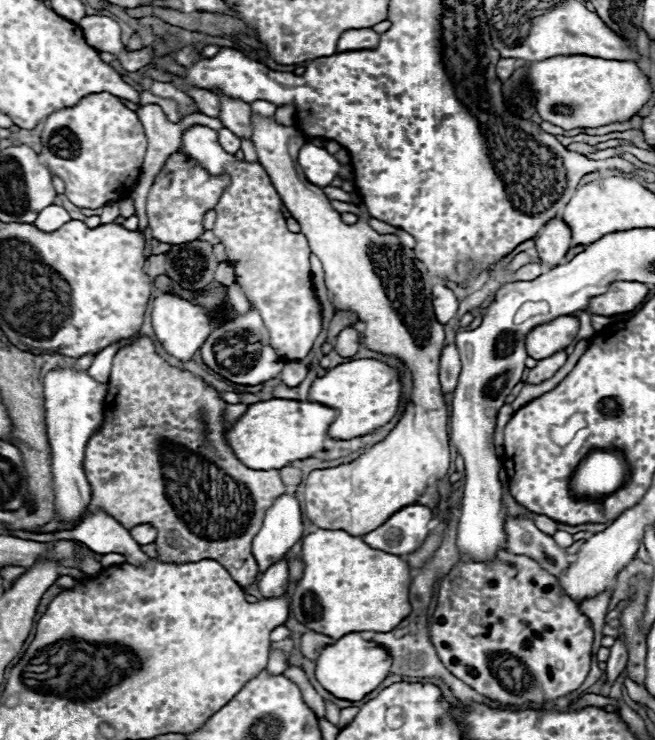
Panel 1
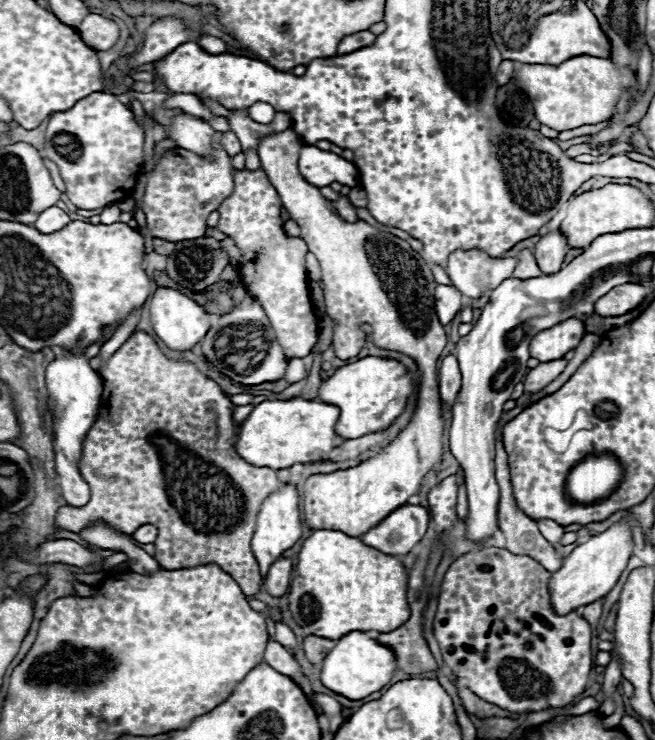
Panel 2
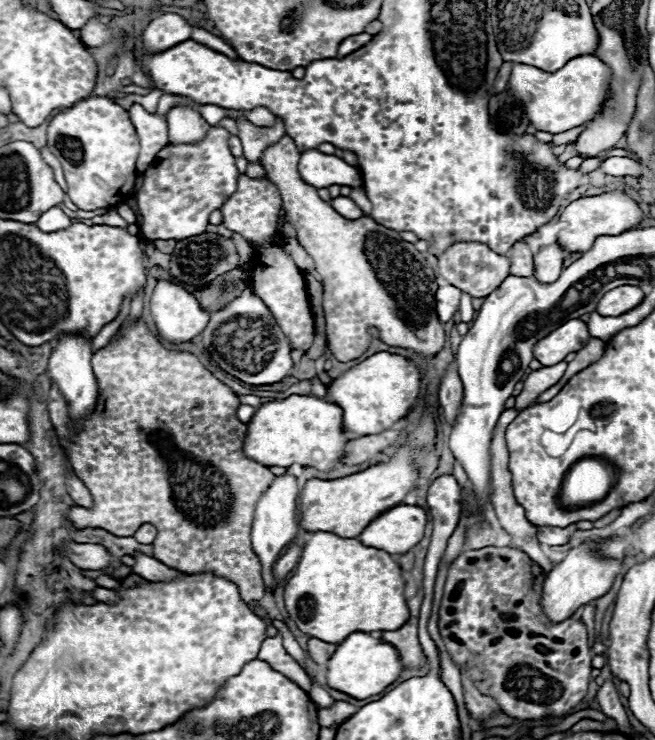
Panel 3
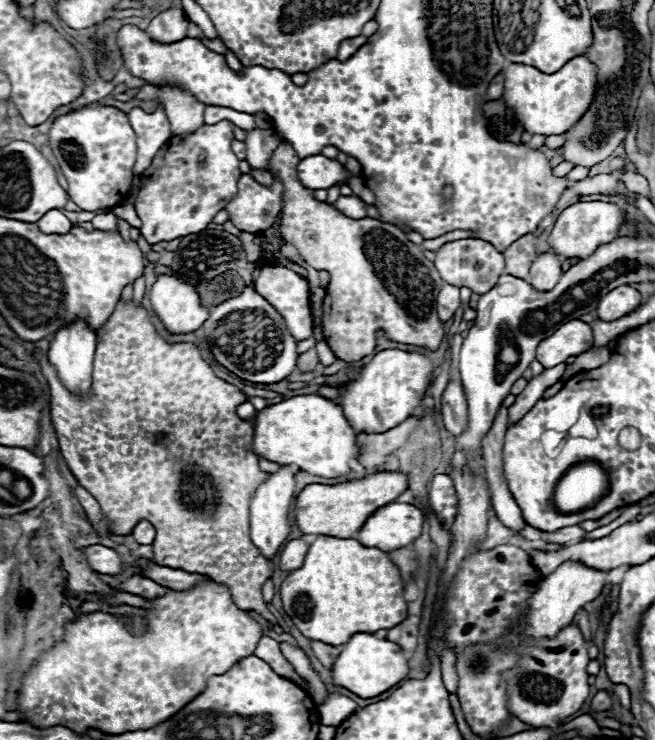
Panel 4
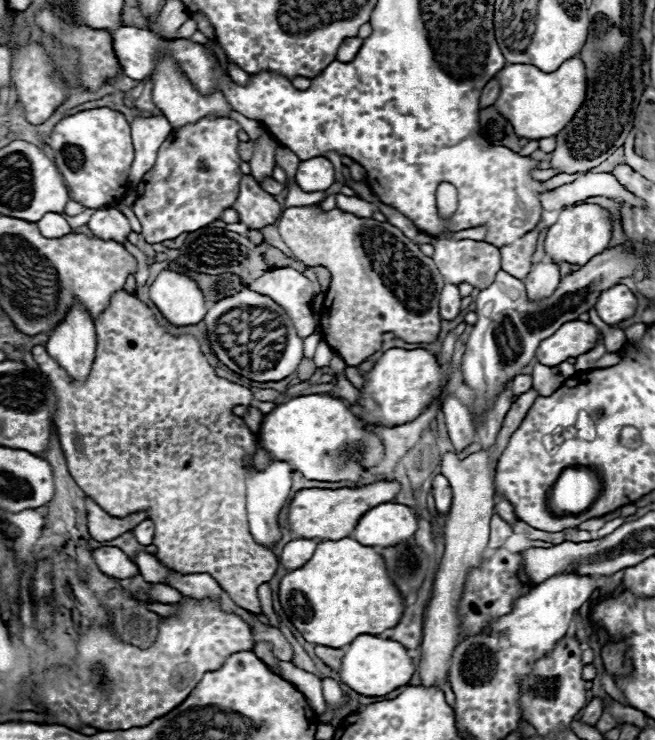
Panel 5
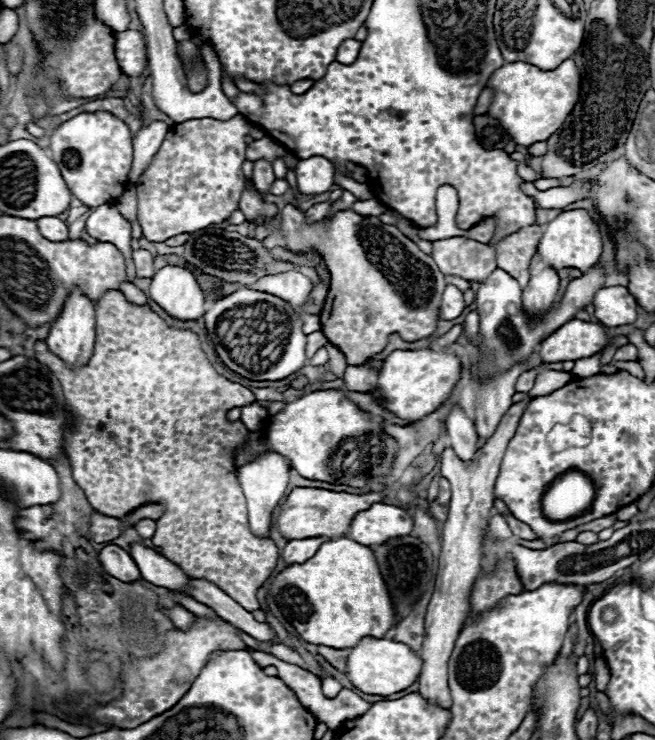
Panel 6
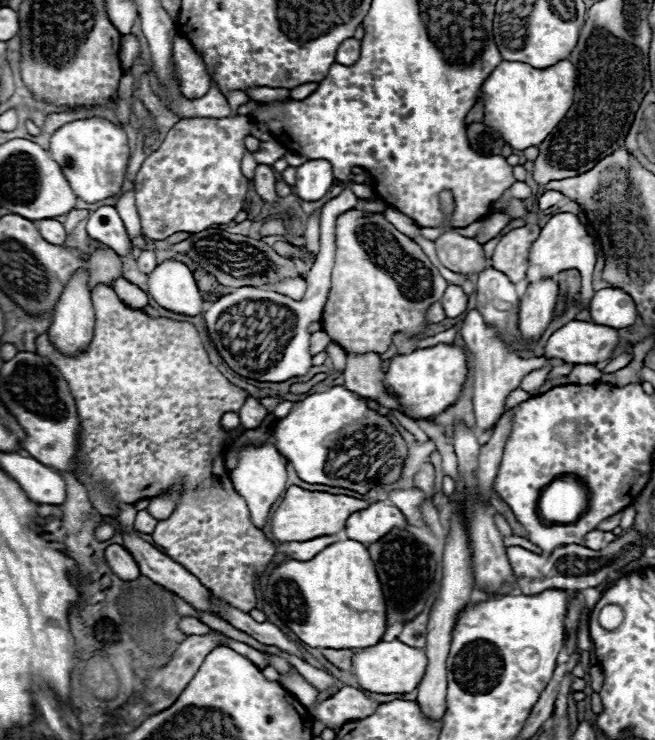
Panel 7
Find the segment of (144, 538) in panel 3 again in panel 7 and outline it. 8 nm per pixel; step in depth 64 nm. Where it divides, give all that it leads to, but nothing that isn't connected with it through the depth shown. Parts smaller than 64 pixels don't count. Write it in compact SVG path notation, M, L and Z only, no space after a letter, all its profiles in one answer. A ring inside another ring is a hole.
M140 510L138 516L136 516L136 524L134 526L142 534L152 534L154 528L156 528L156 524L158 524L158 520L154 516L150 516L146 510Z

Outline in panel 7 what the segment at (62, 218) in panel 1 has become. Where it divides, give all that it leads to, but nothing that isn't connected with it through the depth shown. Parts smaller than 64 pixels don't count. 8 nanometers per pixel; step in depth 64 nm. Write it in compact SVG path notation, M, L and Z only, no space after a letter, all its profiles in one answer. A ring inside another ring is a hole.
M48 218L48 220L38 220L36 226L38 226L38 230L40 230L40 234L42 234L42 238L44 238L46 242L58 244L58 246L64 244L66 232L64 232L64 226L62 226L58 220L52 220L52 218Z

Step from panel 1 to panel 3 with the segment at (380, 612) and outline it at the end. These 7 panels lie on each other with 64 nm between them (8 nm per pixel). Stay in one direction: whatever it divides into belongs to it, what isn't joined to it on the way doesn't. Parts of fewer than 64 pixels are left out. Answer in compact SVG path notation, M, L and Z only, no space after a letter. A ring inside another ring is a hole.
M314 532L312 540L304 546L304 554L284 586L284 604L296 626L318 640L340 644L352 632L374 632L400 628L408 620L408 606L404 600L404 578L394 558L378 548L368 548L356 538L340 538L332 532Z

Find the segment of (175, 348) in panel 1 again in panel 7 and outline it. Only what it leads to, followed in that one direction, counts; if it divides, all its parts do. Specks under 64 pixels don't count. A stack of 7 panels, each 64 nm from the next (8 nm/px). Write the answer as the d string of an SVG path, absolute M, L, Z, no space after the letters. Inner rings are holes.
M174 258L164 260L148 274L148 294L166 310L196 316L202 312L202 296L190 268Z

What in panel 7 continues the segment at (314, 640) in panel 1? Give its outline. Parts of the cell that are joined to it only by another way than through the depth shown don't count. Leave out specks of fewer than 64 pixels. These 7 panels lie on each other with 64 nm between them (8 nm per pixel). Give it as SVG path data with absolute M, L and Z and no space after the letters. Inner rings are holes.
M322 648L322 654L326 656L326 660L330 660L336 668L350 672L352 670L352 650L332 650L332 648Z

